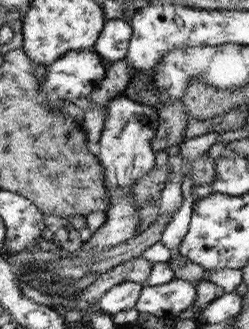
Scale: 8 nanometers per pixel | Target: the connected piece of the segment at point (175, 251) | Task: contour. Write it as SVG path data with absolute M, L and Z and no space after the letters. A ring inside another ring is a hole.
M186 172L181 184L183 202L160 236L159 242L172 252L172 258L179 255L179 245L189 229L192 206L195 202L192 197L195 189L193 185L194 181L190 178L190 172Z

